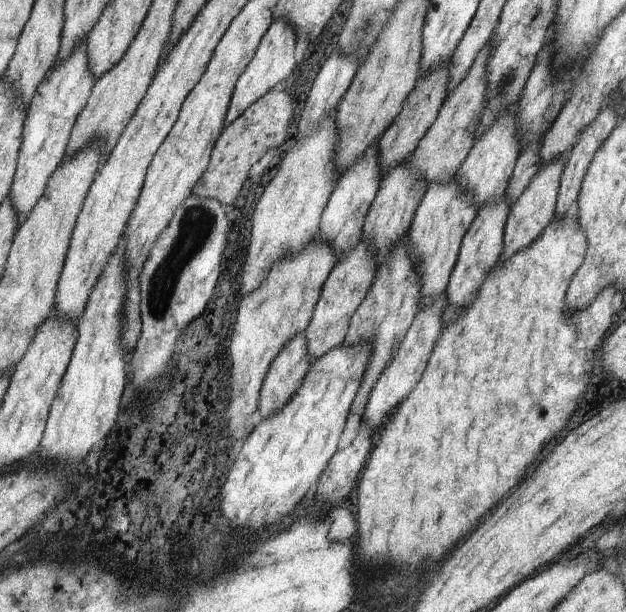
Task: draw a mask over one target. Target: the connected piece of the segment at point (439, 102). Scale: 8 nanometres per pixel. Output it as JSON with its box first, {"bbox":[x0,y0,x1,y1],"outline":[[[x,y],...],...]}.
{"bbox":[378,60,448,178],"outline":[[[448,60],[423,77],[417,78],[416,86],[408,94],[400,114],[384,132],[384,136],[380,138],[378,146],[380,148],[380,172],[383,174],[383,178],[403,160],[407,160],[432,126],[432,122],[436,120],[445,99],[446,82],[448,81],[447,65]]]}

